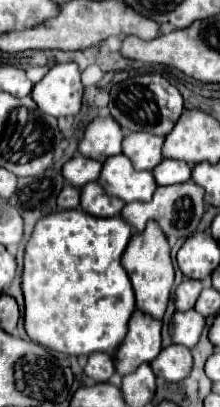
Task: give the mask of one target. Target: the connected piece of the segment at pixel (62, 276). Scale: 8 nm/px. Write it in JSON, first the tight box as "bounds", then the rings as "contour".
{"bounds":[22,210,134,356],"contour":[[[62,210],[36,222],[26,244],[22,294],[24,294],[24,328],[32,342],[70,356],[88,356],[92,352],[114,352],[128,334],[128,320],[134,312],[132,284],[120,264],[122,252],[132,236],[132,226],[120,216],[96,218],[84,210]]]}

